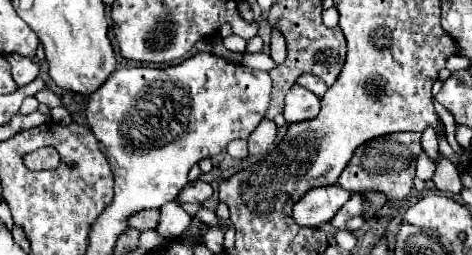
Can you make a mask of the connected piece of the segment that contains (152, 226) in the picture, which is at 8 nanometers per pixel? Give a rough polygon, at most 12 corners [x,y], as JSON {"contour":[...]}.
{"contour":[[142,210],[128,224],[140,232],[156,230],[160,210]]}

